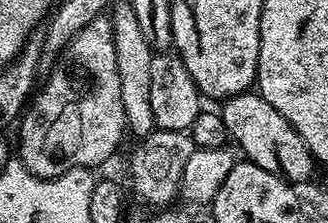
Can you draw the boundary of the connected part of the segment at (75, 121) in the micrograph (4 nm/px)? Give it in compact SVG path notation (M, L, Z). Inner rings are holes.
M109 16L92 19L92 23L88 23L88 27L84 27L84 31L80 31L80 35L76 35L72 43L68 43L47 81L50 82L43 89L41 86L37 90L17 126L17 156L22 166L36 177L59 177L73 169L93 170L94 165L104 164L117 151L118 144L122 141L122 132L125 134L128 129L124 99L120 93L120 70L116 65L114 23Z

